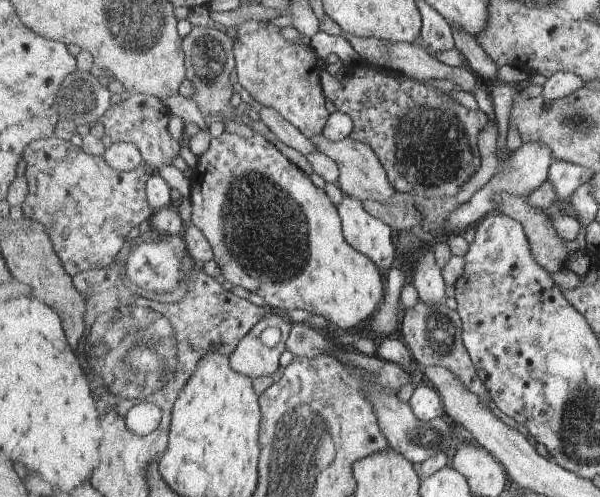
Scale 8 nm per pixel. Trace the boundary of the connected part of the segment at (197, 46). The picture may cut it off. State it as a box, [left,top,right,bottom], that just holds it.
[183,26,248,123]

